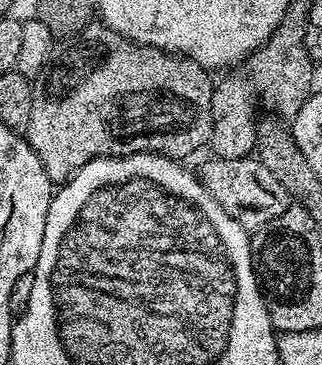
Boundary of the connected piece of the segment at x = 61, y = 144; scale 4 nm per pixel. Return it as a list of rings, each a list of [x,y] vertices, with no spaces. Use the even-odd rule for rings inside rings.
[[[92,23],[86,29],[82,29],[73,37],[60,40],[56,44],[55,52],[51,54],[37,84],[33,88],[33,112],[29,115],[29,127],[26,131],[26,139],[33,147],[37,159],[41,159],[41,167],[45,167],[45,175],[52,183],[62,183],[70,179],[74,173],[85,163],[89,163],[98,157],[128,157],[134,153],[162,153],[165,157],[187,159],[190,153],[195,153],[199,148],[206,146],[211,140],[213,131],[213,77],[208,70],[196,61],[190,61],[187,57],[181,57],[177,53],[167,53],[164,49],[158,49],[152,45],[142,45],[136,41],[130,41],[125,35],[113,31],[102,23]]]

